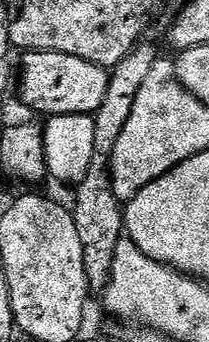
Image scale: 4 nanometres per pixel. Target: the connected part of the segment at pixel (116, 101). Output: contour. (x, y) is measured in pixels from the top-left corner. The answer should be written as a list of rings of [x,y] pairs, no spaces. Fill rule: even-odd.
[[[141,43],[110,70],[106,99],[102,99],[102,107],[94,114],[94,159],[90,159],[90,171],[86,171],[86,179],[75,186],[76,206],[71,206],[74,224],[78,227],[82,241],[82,256],[85,259],[86,279],[92,291],[103,291],[108,287],[108,280],[114,267],[114,251],[118,251],[118,243],[125,236],[124,209],[122,203],[114,195],[112,182],[112,156],[114,143],[118,143],[118,135],[122,135],[122,127],[130,120],[130,111],[134,111],[134,99],[138,99],[138,91],[142,91],[142,83],[146,83],[146,75],[154,68],[158,53],[152,45]]]

